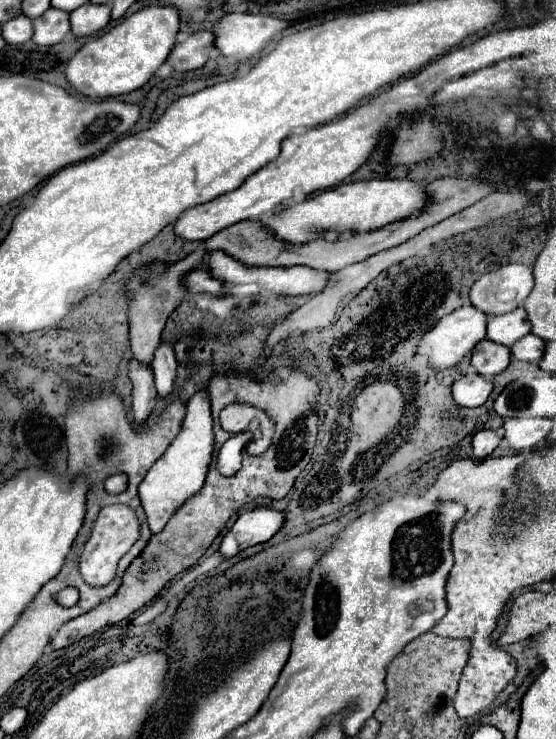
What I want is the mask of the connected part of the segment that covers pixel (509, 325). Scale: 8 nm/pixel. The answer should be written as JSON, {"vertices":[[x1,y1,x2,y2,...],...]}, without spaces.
{"vertices":[[522,306,504,316,490,316,488,320,488,338,504,346,512,346,528,332,530,332,530,322]]}

